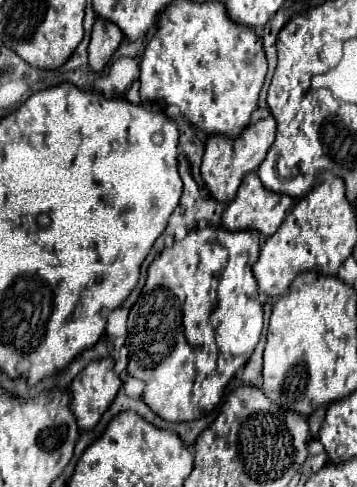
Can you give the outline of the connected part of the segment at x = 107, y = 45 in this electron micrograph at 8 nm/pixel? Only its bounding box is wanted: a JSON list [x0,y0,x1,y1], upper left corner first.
[88,19,124,73]

